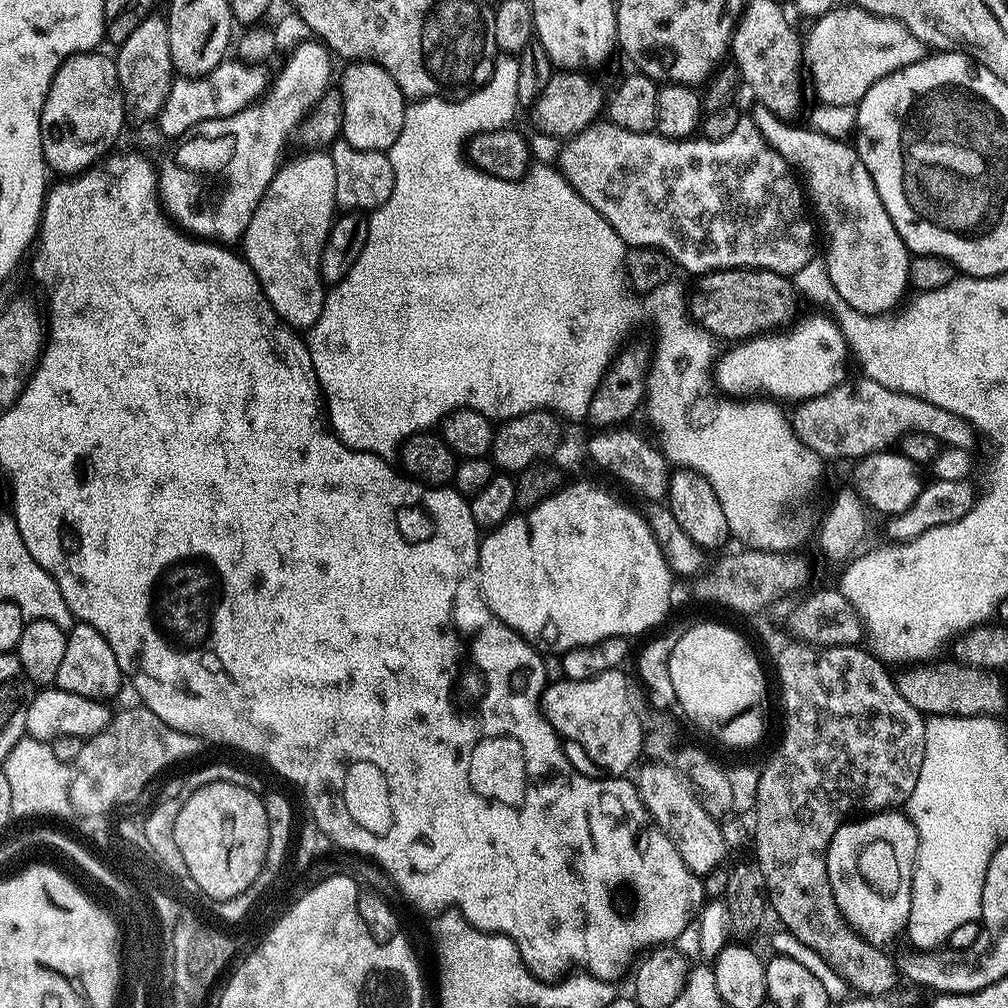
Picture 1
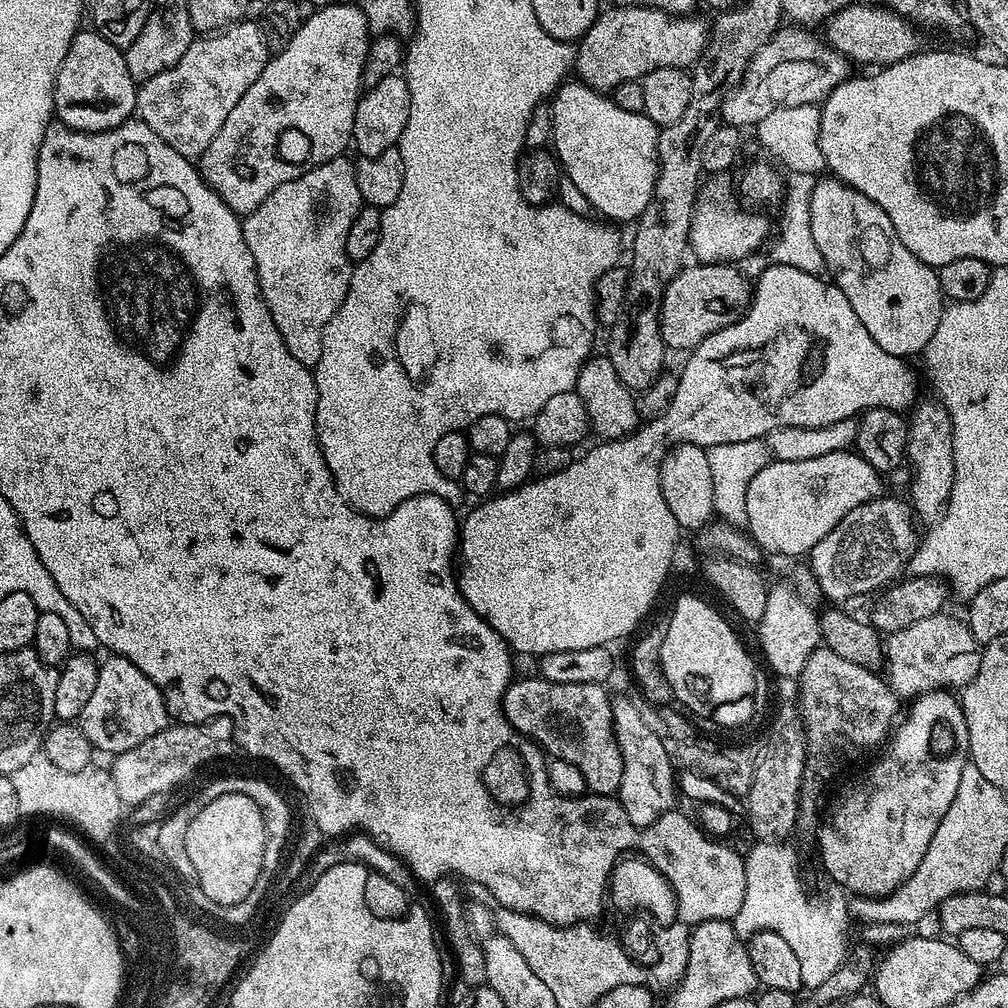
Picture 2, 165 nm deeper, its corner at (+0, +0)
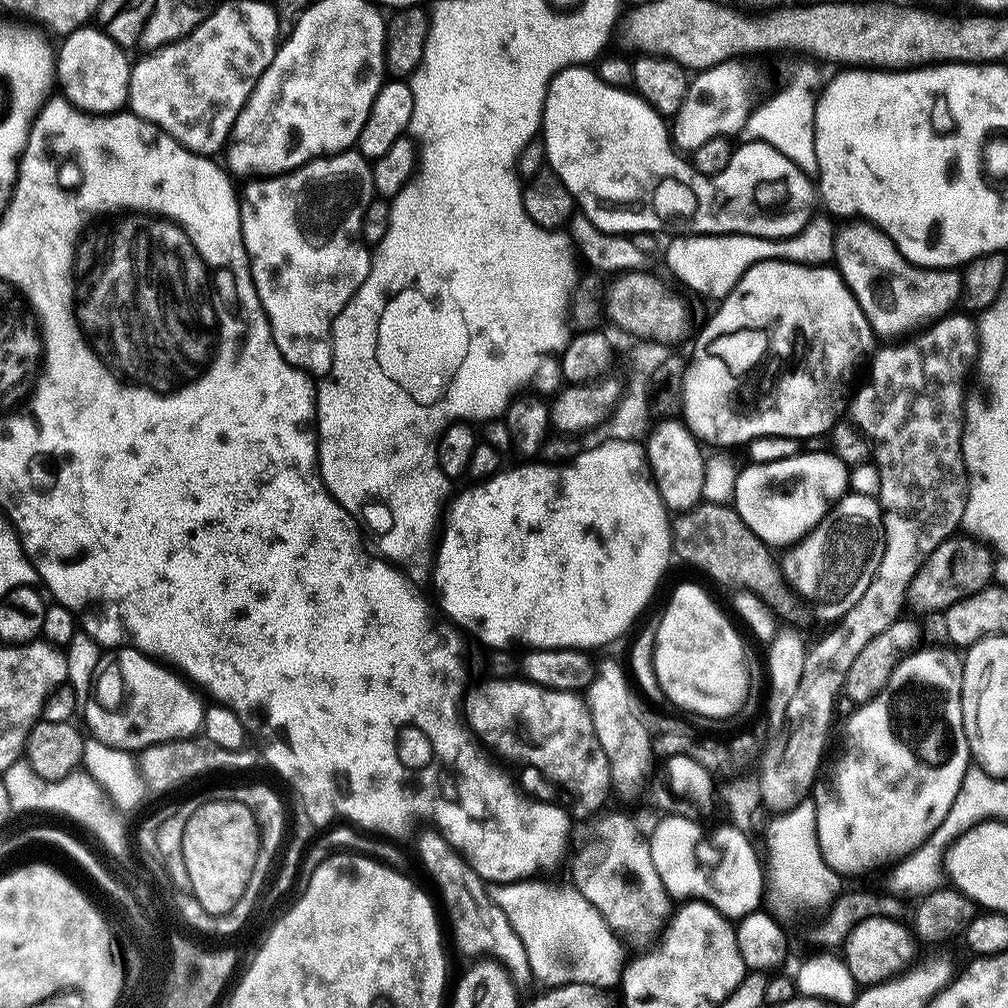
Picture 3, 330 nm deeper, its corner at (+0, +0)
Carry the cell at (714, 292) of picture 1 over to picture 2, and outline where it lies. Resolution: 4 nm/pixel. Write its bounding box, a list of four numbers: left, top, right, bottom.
[660,262,754,354]

